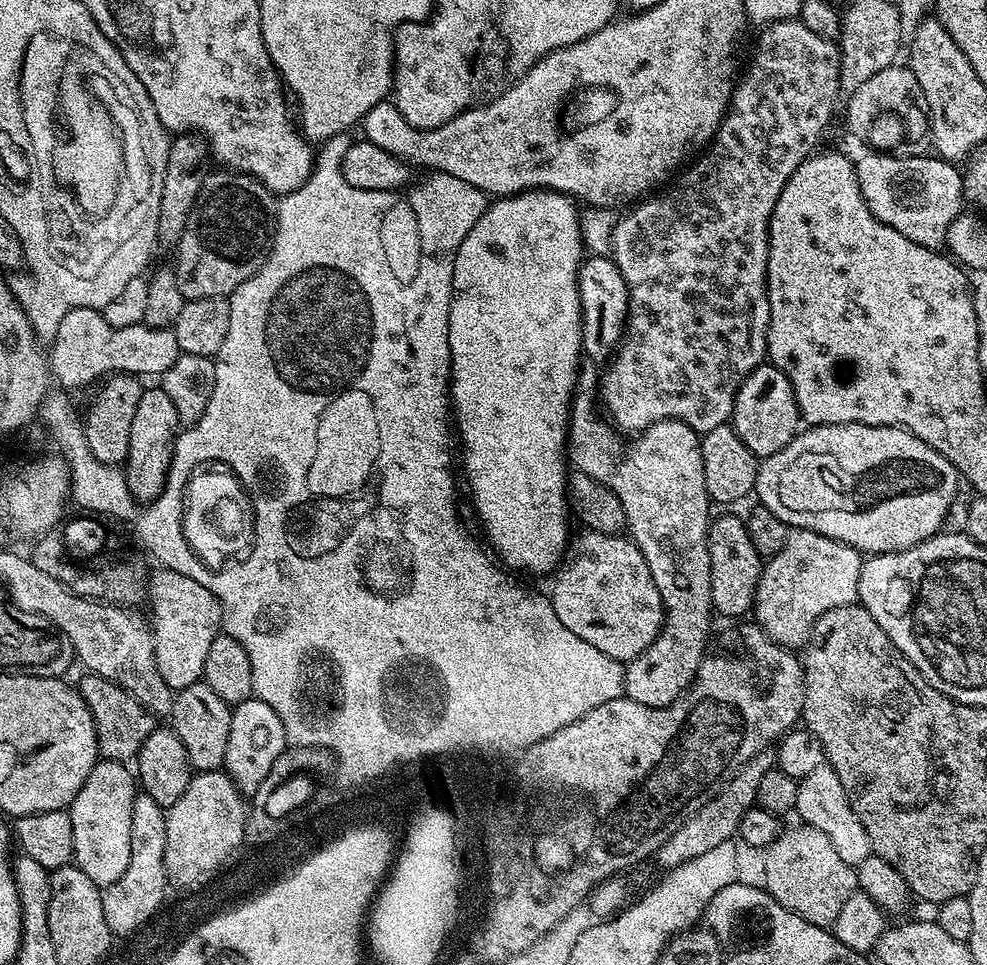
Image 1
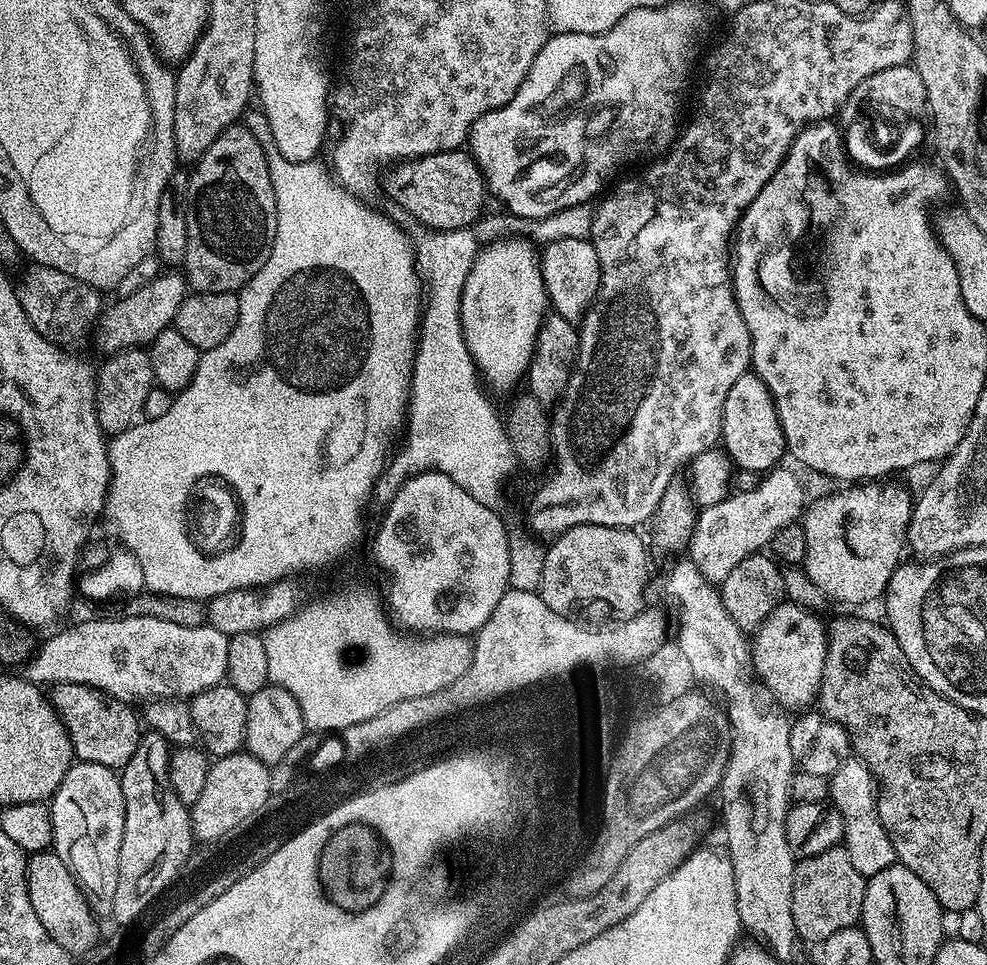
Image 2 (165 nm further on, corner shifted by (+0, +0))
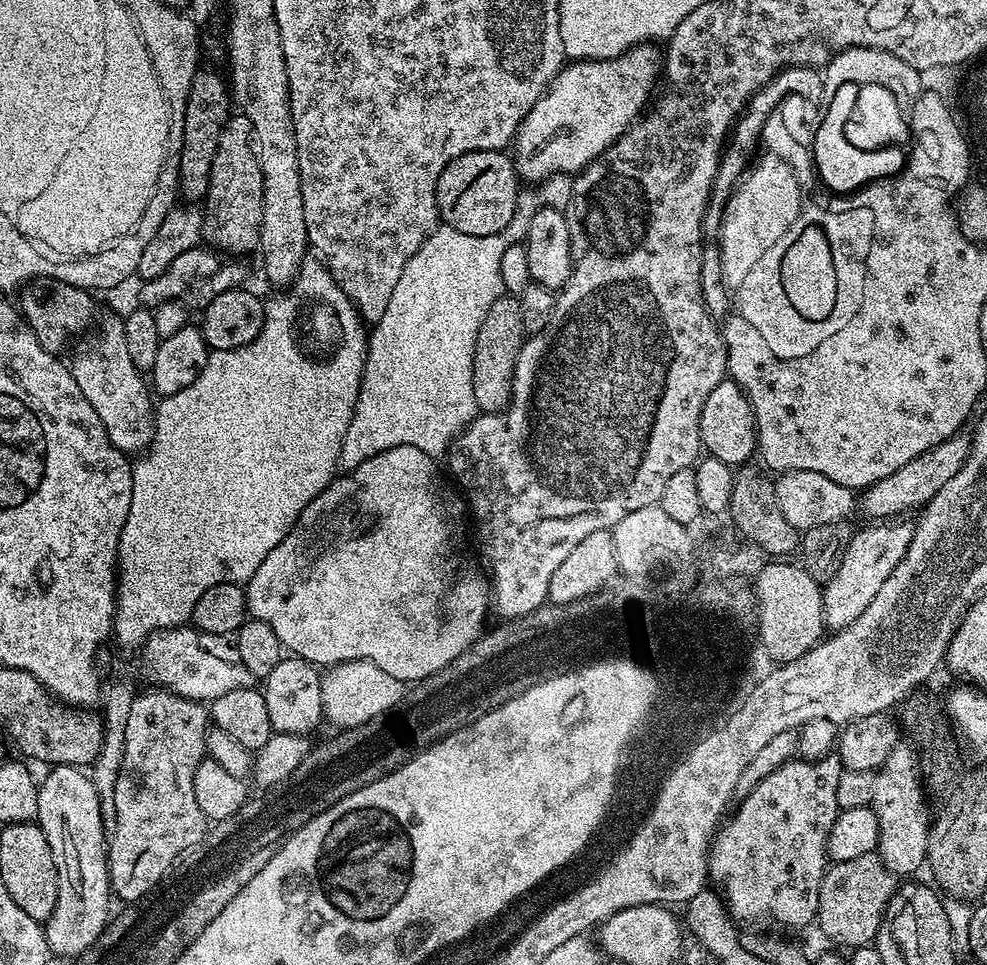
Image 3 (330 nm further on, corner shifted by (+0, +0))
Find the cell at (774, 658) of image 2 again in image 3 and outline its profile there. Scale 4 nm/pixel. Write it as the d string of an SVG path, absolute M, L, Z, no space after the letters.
M884 518L879 522L868 522L865 528L860 528L851 533L840 565L832 579L823 585L824 595L824 627L828 630L839 630L850 626L870 602L874 602L874 594L882 590L882 582L894 574L898 562L906 554L916 529L915 523L908 518Z

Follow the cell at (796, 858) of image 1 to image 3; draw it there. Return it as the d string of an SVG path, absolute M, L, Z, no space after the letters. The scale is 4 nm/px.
M876 852L862 854L862 858L850 858L846 862L835 862L822 878L815 923L820 924L825 938L841 944L836 945L841 949L869 947L875 941L884 911L897 887L897 877L893 876Z

